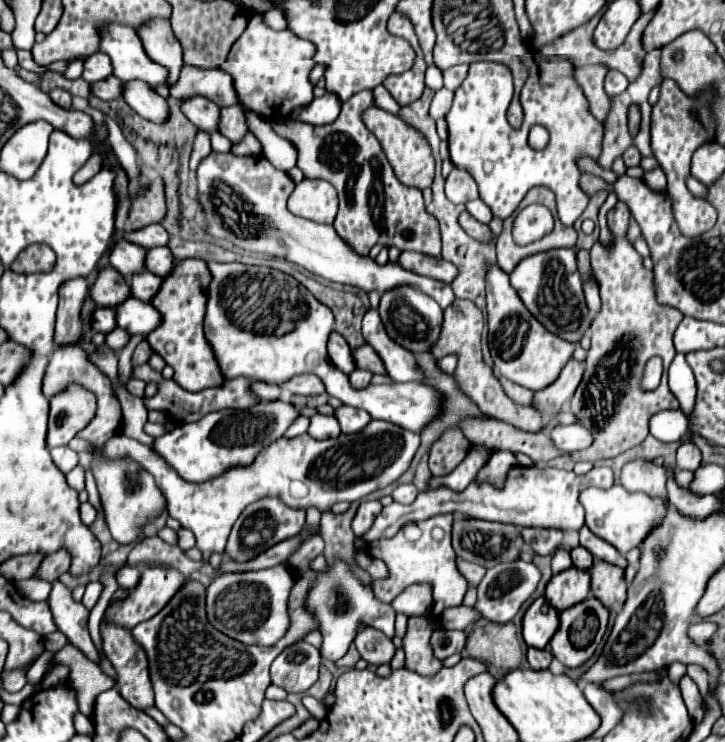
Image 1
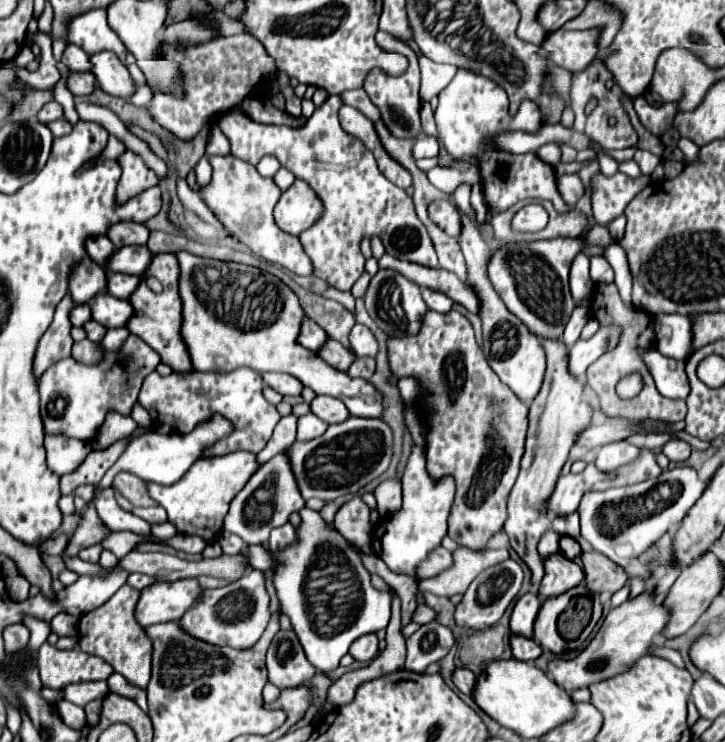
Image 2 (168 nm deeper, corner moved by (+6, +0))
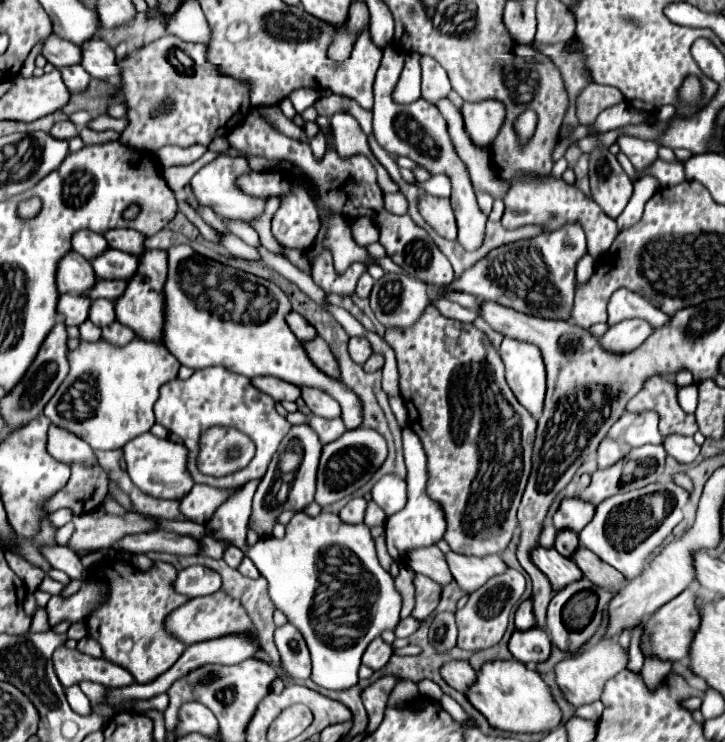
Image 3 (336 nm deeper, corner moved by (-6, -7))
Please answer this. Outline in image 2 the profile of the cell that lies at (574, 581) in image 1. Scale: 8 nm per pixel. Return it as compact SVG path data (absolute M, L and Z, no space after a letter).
M560 553L546 557L544 567L546 567L546 573L538 589L538 595L544 599L556 597L558 593L566 593L568 589L580 585L580 581L584 579L582 567L576 561L570 561Z

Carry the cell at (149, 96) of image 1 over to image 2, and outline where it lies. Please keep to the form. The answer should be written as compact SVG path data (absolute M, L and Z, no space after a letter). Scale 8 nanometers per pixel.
M98 53L92 55L92 73L96 75L98 87L114 97L128 99L134 93L134 81L120 59L114 53Z

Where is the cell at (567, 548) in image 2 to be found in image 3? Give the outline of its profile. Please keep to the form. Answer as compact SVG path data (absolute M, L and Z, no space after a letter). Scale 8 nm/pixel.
M560 530L560 532L556 534L556 544L554 544L554 548L556 548L562 556L570 558L572 552L578 548L578 534L572 532L572 530Z

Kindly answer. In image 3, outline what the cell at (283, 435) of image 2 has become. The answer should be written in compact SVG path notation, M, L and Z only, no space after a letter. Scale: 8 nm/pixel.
M260 479L248 482L238 492L234 492L208 520L206 524L206 536L212 536L214 540L230 542L232 546L240 548L258 568L258 572L268 580L268 592L278 610L284 612L290 624L294 624L310 650L312 656L312 680L326 688L326 690L348 690L358 684L358 668L362 654L366 646L380 636L384 630L394 630L400 620L400 604L402 598L398 590L394 588L392 576L380 566L374 540L370 536L370 530L366 524L342 524L338 514L332 512L320 512L316 518L306 516L304 512L294 514L294 518L286 524L284 538L262 538L254 546L248 546L246 542L247 526L252 512L252 499L256 486Z

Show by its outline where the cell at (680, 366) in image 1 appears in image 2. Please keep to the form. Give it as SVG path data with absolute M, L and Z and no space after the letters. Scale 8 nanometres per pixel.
M650 349L644 355L644 361L654 377L656 389L668 399L686 399L690 385L684 371L684 361L672 361L656 349Z

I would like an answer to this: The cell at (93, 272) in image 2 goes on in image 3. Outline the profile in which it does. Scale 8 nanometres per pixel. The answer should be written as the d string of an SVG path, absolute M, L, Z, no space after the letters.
M68 252L64 260L60 260L56 268L56 286L60 294L74 292L74 294L84 294L88 292L96 282L96 274L92 270L92 264L84 260L76 252Z

